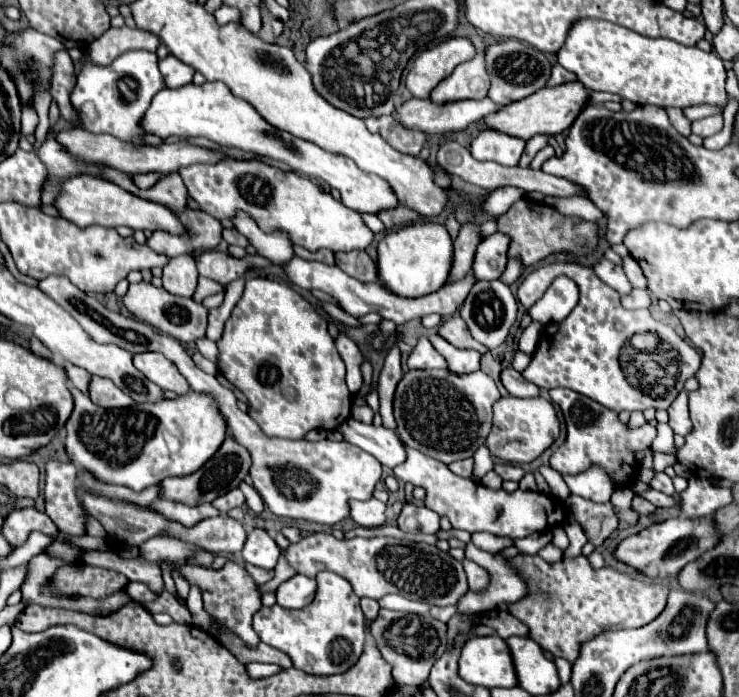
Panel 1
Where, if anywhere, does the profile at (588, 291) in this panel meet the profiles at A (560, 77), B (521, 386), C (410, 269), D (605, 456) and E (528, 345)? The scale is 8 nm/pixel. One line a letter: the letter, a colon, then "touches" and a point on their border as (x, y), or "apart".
A: apart
B: touches (529, 381)
C: apart
D: touches (586, 396)
E: touches (537, 340)

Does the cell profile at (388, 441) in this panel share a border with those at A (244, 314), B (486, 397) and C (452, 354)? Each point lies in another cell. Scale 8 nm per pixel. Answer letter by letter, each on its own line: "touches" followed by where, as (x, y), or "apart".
A: touches (342, 423)
B: touches (399, 437)
C: apart

